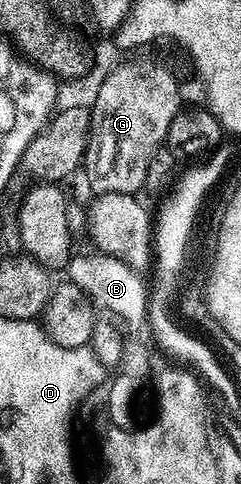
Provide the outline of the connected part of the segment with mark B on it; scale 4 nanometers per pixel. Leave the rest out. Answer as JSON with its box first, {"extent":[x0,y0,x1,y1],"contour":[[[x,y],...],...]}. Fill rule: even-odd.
{"extent":[66,254,149,334],"contour":[[[75,254],[70,259],[66,267],[69,282],[89,295],[95,310],[101,316],[120,324],[129,334],[137,334],[138,330],[142,327],[144,329],[147,324],[149,290],[141,279],[143,276],[109,254],[95,254]]]}

